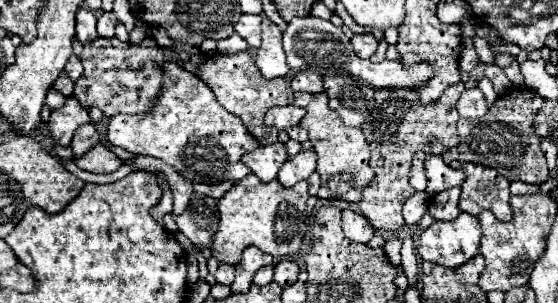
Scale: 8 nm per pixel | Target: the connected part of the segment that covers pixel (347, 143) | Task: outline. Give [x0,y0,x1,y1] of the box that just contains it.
[292,92,374,202]

